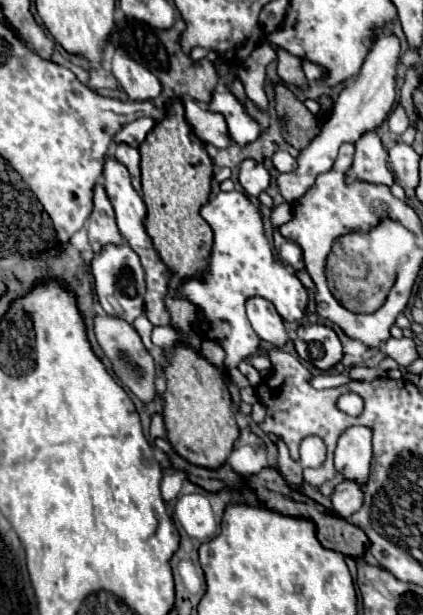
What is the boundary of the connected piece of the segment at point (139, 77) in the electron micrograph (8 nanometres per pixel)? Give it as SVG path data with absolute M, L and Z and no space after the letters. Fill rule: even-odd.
M122 50L114 52L112 74L120 82L120 86L128 94L128 98L134 102L154 100L162 92L162 84L158 82L158 78L150 70L146 70L138 62L134 62L132 58L126 58L126 54L122 54Z

